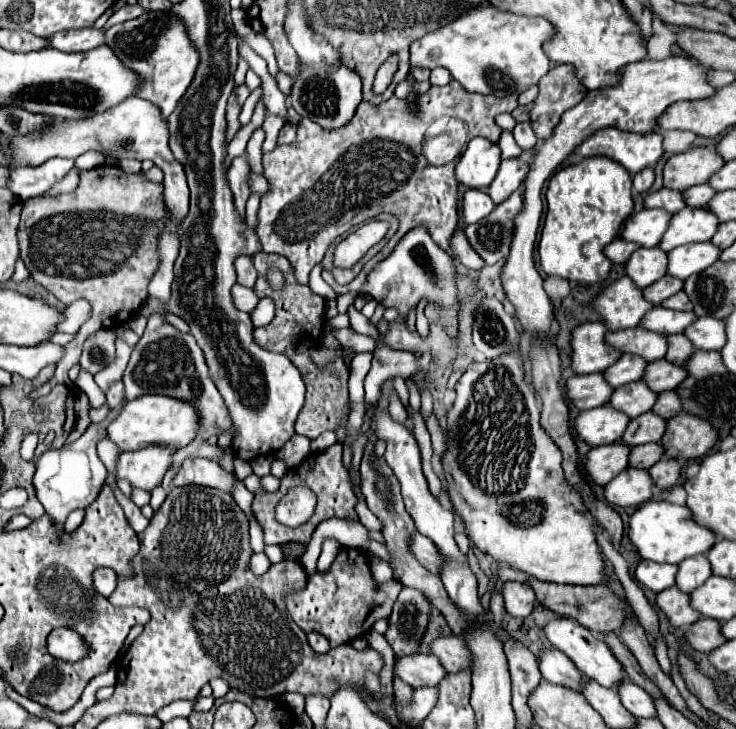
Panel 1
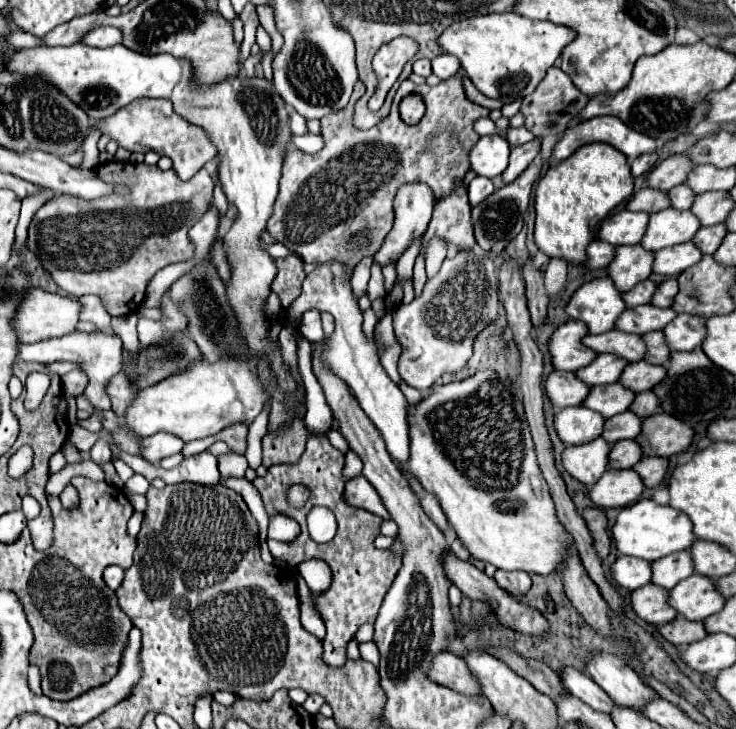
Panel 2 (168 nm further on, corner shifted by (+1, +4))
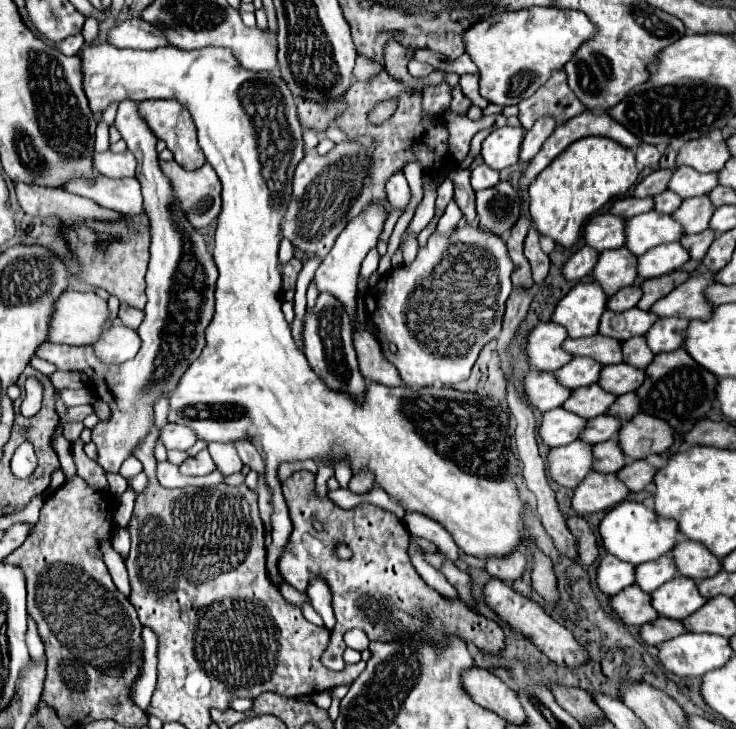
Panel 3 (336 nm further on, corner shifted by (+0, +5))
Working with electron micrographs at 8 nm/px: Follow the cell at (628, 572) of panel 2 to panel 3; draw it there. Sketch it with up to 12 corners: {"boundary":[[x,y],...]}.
{"boundary":[[606,554],[598,566],[598,586],[614,596],[634,584],[636,566]]}

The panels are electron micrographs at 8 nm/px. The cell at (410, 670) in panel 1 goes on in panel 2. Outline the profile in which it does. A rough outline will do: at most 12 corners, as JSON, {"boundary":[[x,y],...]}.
{"boundary":[[439,653],[429,677],[465,695],[481,697],[465,661]]}

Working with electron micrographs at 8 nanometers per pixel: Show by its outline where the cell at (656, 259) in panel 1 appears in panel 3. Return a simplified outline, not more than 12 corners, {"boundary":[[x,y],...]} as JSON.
{"boundary":[[626,246],[600,252],[594,280],[608,296],[632,286],[638,256]]}

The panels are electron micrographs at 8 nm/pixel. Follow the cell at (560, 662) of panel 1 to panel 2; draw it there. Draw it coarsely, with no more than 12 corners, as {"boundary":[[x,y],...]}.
{"boundary":[[563,669],[569,693],[595,711],[615,701],[585,673]]}

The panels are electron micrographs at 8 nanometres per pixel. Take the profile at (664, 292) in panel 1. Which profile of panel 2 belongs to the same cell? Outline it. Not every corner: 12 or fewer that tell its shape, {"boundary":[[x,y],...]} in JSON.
{"boundary":[[651,279],[637,283],[623,293],[627,307],[651,301],[657,283]]}

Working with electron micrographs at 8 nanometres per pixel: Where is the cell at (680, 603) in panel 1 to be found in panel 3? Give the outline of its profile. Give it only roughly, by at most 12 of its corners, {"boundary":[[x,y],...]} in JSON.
{"boundary":[[638,584],[610,604],[626,626],[654,622],[658,612]]}

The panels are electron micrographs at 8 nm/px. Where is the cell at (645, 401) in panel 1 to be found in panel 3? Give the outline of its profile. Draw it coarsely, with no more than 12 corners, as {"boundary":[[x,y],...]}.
{"boundary":[[598,384],[574,390],[562,406],[590,420],[606,414],[616,396]]}

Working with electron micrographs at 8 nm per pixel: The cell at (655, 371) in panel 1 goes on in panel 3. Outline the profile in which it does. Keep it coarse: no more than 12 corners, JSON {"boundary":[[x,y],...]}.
{"boundary":[[622,362],[604,366],[598,384],[622,396],[642,386],[646,372]]}

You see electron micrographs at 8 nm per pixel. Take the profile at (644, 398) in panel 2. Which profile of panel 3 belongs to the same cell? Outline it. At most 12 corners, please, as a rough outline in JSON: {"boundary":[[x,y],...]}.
{"boundary":[[622,394],[610,406],[610,412],[622,422],[638,414],[638,396]]}

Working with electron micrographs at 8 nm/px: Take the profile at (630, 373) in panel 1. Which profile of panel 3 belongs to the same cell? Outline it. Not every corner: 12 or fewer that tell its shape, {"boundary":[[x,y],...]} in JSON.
{"boundary":[[586,356],[554,372],[566,388],[582,388],[600,380],[604,364]]}

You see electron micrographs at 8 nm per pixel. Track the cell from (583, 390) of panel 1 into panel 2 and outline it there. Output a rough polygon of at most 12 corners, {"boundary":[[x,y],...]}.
{"boundary":[[553,371],[543,381],[553,407],[581,405],[589,385]]}

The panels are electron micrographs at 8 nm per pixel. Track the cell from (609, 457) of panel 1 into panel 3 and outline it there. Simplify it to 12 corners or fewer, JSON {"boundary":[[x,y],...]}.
{"boundary":[[574,440],[548,454],[550,478],[576,488],[594,464],[592,444]]}

